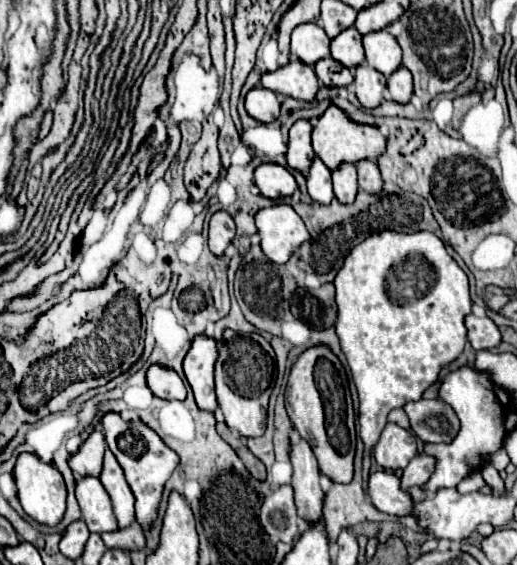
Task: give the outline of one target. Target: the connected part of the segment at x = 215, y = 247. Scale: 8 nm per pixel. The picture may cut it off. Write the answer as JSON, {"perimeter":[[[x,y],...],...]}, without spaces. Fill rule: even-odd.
{"perimeter":[[[215,212],[209,222],[209,248],[215,256],[223,256],[235,238],[235,222],[227,212]]]}

